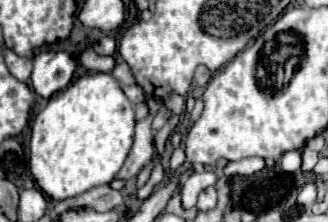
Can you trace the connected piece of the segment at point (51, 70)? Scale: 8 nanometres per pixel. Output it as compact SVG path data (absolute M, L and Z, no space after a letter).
M43 51L33 59L33 89L37 95L49 99L53 93L65 89L75 73L75 59L67 51Z

